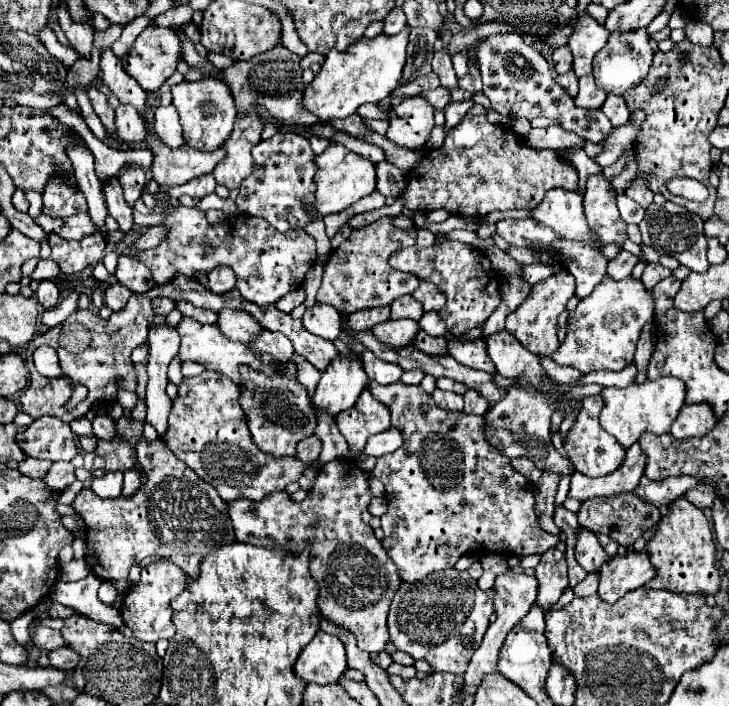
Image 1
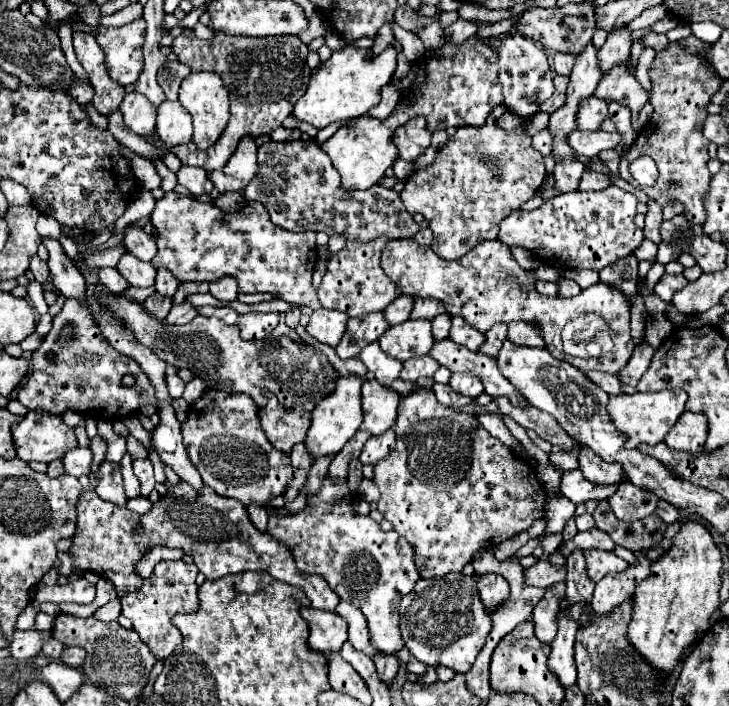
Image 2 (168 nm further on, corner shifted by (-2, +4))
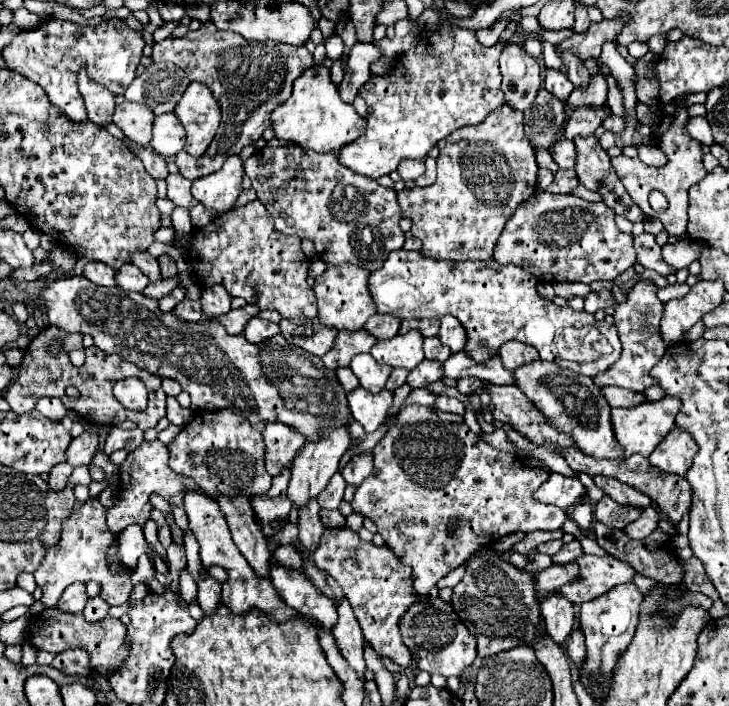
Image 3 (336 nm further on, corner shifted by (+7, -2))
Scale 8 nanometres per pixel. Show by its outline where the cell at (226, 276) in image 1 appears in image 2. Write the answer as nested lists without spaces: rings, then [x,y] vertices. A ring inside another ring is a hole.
[[[224,276],[210,284],[210,294],[220,302],[234,302],[238,296],[238,282],[232,276]]]

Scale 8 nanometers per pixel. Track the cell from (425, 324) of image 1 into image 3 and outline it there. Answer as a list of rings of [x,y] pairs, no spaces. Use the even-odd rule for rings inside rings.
[[[429,336],[429,338],[425,338],[423,348],[425,348],[425,358],[429,358],[429,360],[439,360],[439,362],[445,362],[445,360],[451,356],[449,348],[441,344],[439,336]]]

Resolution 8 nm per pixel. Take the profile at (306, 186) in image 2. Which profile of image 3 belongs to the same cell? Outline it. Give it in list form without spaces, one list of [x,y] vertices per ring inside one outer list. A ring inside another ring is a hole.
[[[265,146],[257,150],[249,160],[245,160],[245,174],[251,178],[257,198],[273,216],[275,228],[285,236],[299,236],[311,240],[319,258],[329,264],[351,262],[373,272],[383,266],[383,260],[387,260],[387,254],[391,250],[401,248],[405,242],[405,234],[399,228],[401,212],[395,198],[395,190],[383,188],[375,180],[367,180],[367,176],[355,176],[355,172],[343,168],[335,160],[333,152],[317,154],[299,146]]]

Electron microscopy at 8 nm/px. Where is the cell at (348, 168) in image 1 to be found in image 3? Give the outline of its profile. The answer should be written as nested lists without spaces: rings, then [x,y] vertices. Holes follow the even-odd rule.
[[[443,22],[441,32],[427,32],[419,40],[417,48],[407,50],[399,56],[399,60],[395,62],[387,78],[371,76],[371,80],[359,90],[359,94],[365,98],[369,106],[369,112],[365,118],[367,128],[363,136],[345,144],[339,150],[337,154],[339,164],[353,170],[355,174],[361,174],[367,178],[379,178],[383,174],[395,172],[403,158],[425,158],[427,152],[439,140],[447,138],[453,130],[483,122],[487,114],[491,114],[495,108],[503,104],[501,72],[497,64],[501,50],[503,50],[501,44],[495,44],[491,48],[481,46],[473,30],[465,30],[449,22]]]

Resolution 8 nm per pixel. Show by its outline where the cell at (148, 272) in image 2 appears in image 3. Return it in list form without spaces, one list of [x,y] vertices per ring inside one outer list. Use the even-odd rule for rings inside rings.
[[[123,264],[115,272],[115,280],[117,280],[117,286],[127,292],[141,292],[149,284],[149,278],[143,276],[143,272],[133,264]]]

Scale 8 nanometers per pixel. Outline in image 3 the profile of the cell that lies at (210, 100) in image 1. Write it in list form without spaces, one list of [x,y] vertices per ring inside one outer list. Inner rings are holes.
[[[191,82],[175,106],[175,116],[187,132],[185,150],[191,156],[201,156],[221,122],[219,102],[211,96],[211,90],[205,84]]]

